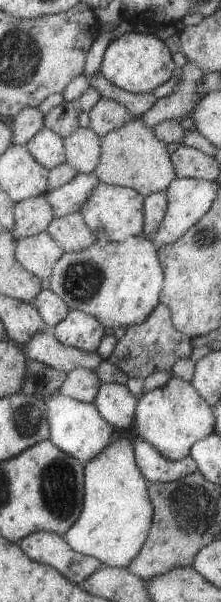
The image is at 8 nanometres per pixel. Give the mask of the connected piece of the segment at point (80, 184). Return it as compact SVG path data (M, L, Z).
M78 172L68 183L59 188L46 191L44 196L49 203L53 218L78 212L90 190L98 182L94 172Z

